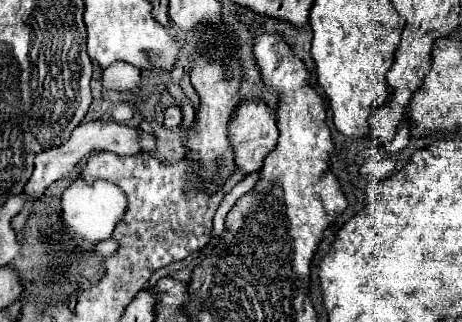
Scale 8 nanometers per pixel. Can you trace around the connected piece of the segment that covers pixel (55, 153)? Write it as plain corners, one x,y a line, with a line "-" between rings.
90,121
90,123
80,123
72,137
60,145
52,147
46,151
40,151
34,159
34,173
26,185
28,195
40,195
44,193
56,179
72,171
86,155
94,151
112,151
116,155
136,155
136,153
154,153
154,141
156,137
152,133
146,133
140,127
130,127
130,125
116,125
114,121

